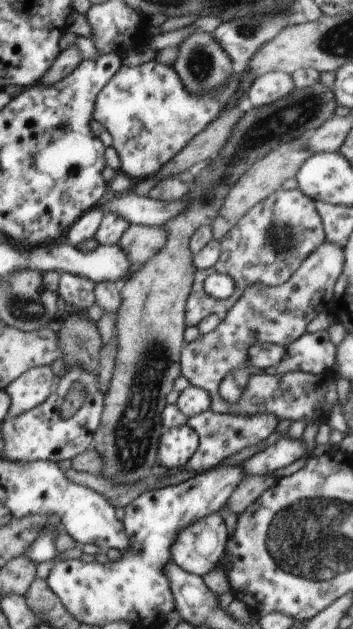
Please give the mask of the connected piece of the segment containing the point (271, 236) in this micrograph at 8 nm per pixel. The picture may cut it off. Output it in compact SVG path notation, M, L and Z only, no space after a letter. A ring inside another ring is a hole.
M278 189L272 193L267 199L261 200L258 204L255 204L240 220L238 224L228 231L226 236L220 239L221 253L218 262L212 266L212 268L197 270L193 280L190 296L186 301L185 306L185 323L186 326L198 326L201 320L204 320L205 316L216 314L221 320L230 312L230 309L236 304L237 300L240 300L239 293L244 291L250 286L258 288L261 285L267 285L268 287L278 286L283 281L287 281L296 270L303 260L314 252L316 248L322 246L325 241L325 232L323 224L316 208L314 208L314 199L306 196L300 189L283 190ZM210 274L224 274L224 276L230 276L234 282L236 282L236 291L230 298L224 300L218 300L208 294L203 289L204 280L210 276Z

